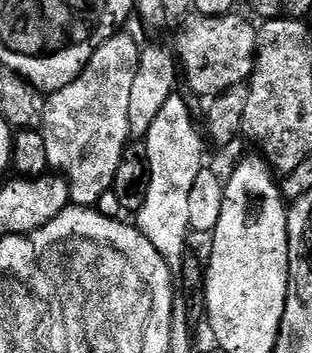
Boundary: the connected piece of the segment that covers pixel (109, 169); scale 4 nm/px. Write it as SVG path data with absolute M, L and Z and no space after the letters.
M117 34L102 42L102 46L94 50L87 66L80 71L80 76L62 90L51 93L44 106L42 131L49 169L67 182L69 201L82 208L95 206L102 194L112 190L118 166L130 143L130 89L134 83L134 74L138 74L141 47L136 44L134 37L124 35Z

